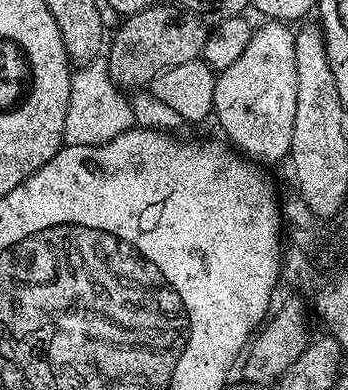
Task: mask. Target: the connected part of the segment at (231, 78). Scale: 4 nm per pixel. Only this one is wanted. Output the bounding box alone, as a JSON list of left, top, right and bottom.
[213,22,296,165]

